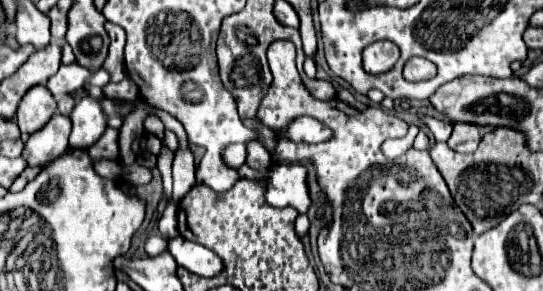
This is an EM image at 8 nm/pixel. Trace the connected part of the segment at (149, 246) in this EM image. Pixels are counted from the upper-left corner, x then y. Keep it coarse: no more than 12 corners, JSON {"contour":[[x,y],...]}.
{"contour":[[152,235],[145,243],[149,256],[157,256],[167,248],[167,240]]}

